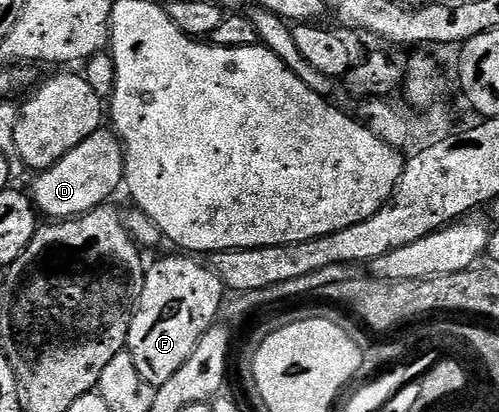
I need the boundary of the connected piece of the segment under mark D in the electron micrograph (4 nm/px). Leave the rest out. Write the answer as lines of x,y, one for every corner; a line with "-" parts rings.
99,130
84,138
76,150
64,154
60,162
37,173
34,185
28,188
35,209
51,221
71,220
93,208
103,207
117,188
121,189
126,175
126,158
122,141
110,130

